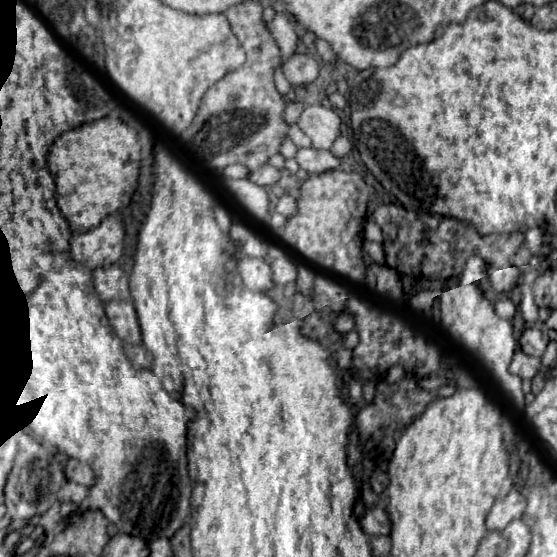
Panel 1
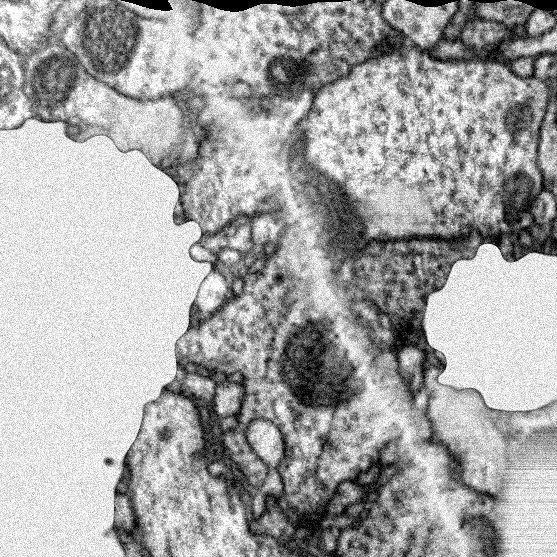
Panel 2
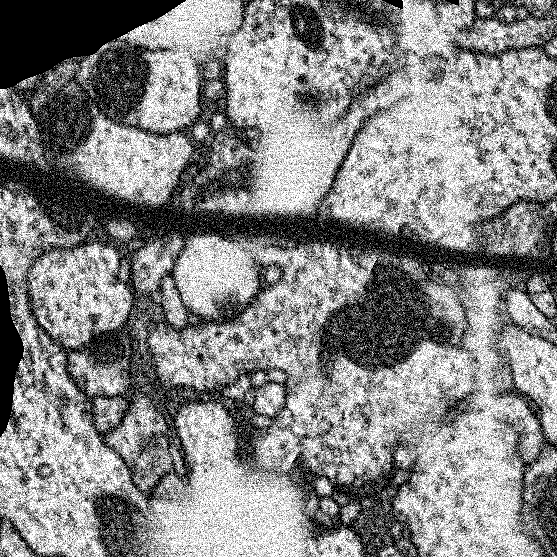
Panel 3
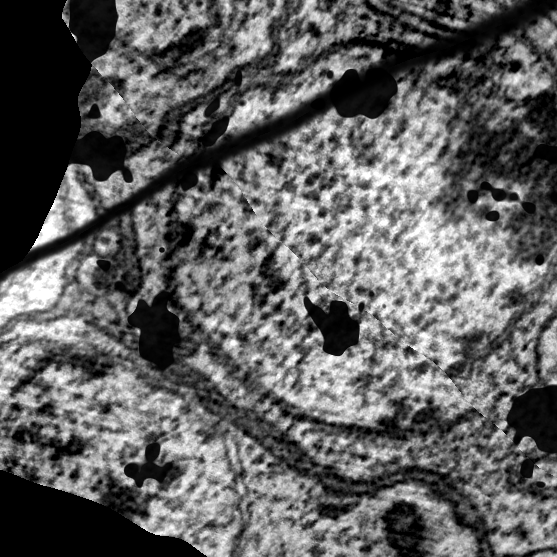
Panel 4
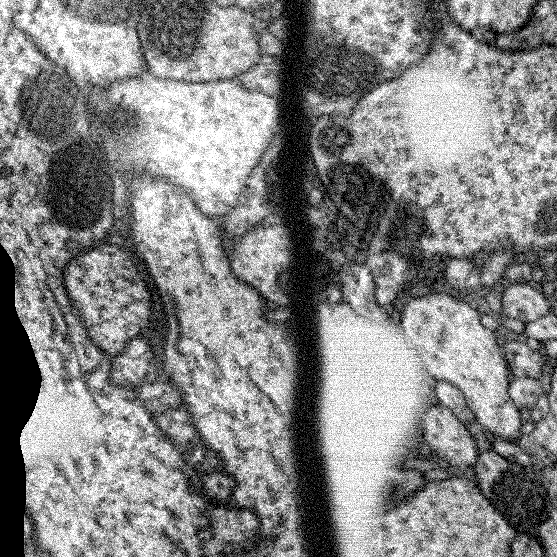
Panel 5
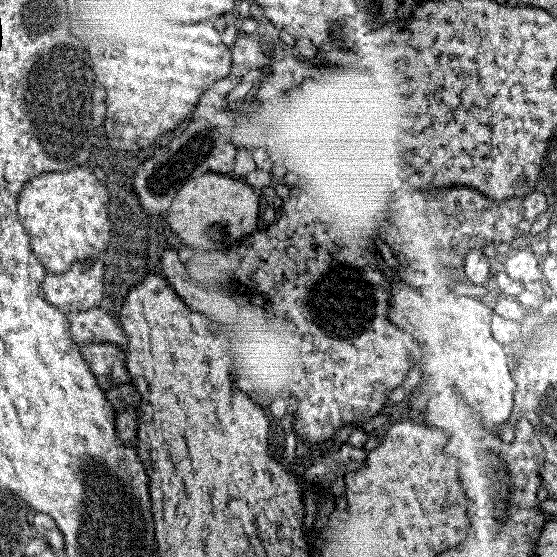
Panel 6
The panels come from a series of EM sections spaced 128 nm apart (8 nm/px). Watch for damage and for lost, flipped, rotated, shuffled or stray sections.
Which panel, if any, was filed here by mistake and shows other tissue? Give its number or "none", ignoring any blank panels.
4

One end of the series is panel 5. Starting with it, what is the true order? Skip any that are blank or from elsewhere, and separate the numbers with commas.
5, 1, 6, 2, 3

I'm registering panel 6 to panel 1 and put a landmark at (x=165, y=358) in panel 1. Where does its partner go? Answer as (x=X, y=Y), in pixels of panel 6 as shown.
(x=153, y=395)

